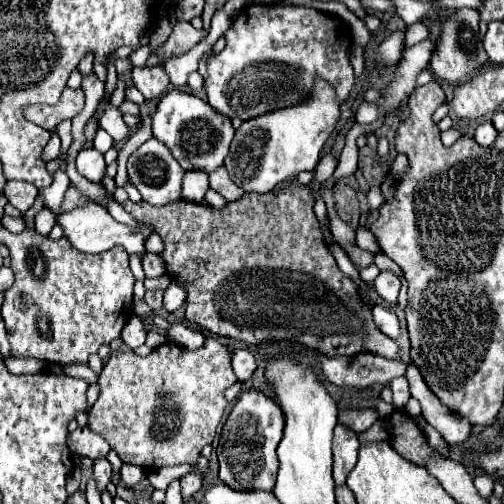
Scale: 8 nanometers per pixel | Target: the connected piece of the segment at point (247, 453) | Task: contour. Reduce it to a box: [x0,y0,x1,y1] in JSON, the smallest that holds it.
[218,390,284,492]

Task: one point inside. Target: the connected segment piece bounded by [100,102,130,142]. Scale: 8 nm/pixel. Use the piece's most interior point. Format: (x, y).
(111, 121)

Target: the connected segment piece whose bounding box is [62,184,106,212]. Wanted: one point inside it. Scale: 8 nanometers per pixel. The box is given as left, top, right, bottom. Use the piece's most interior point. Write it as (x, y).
(73, 198)

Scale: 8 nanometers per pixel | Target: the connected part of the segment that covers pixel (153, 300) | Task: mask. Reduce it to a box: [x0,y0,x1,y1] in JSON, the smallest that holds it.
[144,290,164,310]

